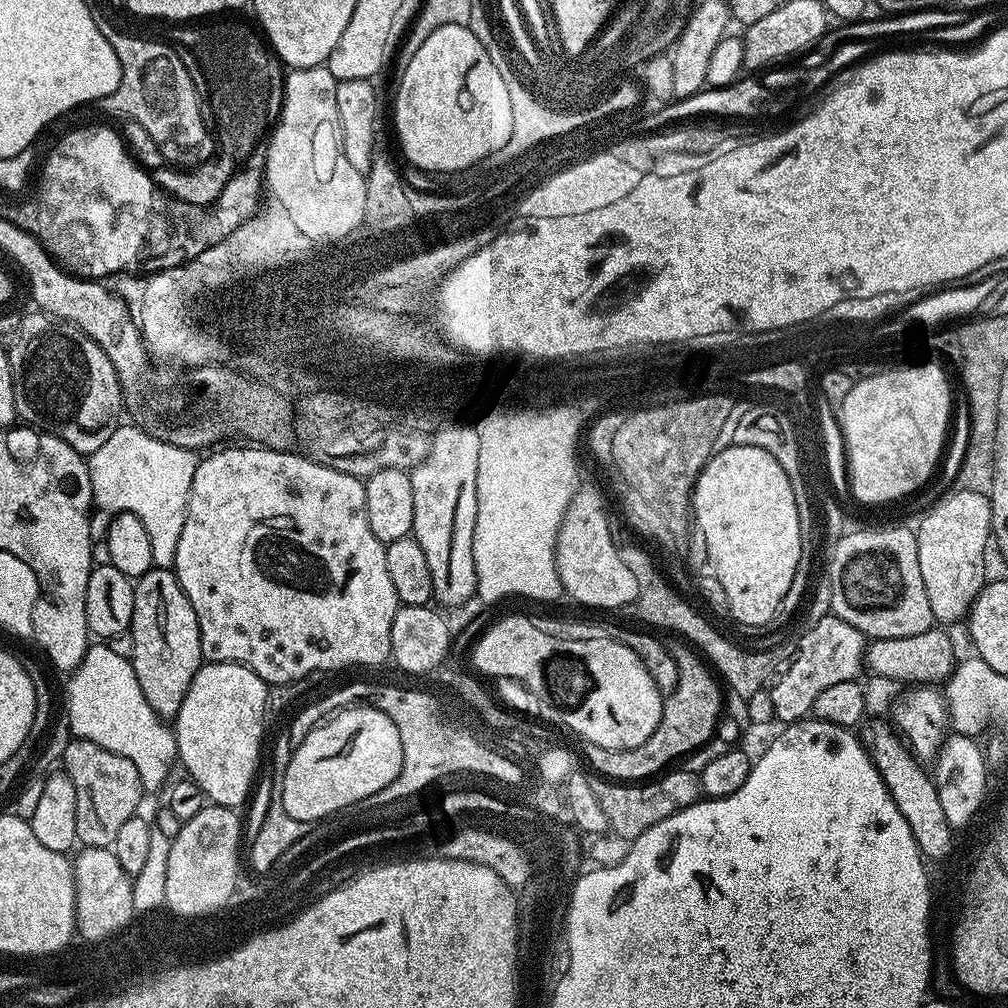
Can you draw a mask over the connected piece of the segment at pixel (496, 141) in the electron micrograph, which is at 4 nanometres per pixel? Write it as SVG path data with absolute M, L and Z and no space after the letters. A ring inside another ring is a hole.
M444 24L418 46L418 54L403 65L400 85L396 88L396 136L404 156L416 168L427 174L461 173L475 169L475 164L487 161L493 152L506 146L514 130L516 113L512 95L498 74L498 66L490 62L490 54L478 38L462 24Z

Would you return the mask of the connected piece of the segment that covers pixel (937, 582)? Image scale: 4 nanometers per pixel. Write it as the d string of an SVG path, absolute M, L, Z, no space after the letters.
M953 490L953 492L948 492L921 518L920 528L917 527L915 533L916 545L918 546L918 567L922 570L922 582L926 585L926 598L930 598L930 610L932 611L933 621L939 622L944 626L949 626L948 624L954 623L955 620L963 621L970 609L972 609L972 604L976 600L976 596L986 583L986 577L984 577L984 555L987 554L988 544L990 548L990 541L993 539L991 499L985 493L971 492L970 490Z

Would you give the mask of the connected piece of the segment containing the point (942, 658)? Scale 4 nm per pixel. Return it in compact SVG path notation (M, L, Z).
M933 626L922 634L910 634L910 638L872 640L864 653L867 671L895 680L901 686L936 686L947 681L958 663L958 655L951 638L943 631L947 632L943 627Z

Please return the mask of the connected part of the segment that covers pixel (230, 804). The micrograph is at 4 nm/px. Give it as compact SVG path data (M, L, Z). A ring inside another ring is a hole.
M211 662L201 663L198 674L194 674L194 678L190 682L190 690L186 690L186 698L182 702L182 706L178 710L178 714L174 717L174 731L176 734L176 751L178 753L179 763L184 763L187 775L194 782L198 782L198 786L202 786L205 797L213 804L221 804L223 808L239 809L240 803L248 796L248 791L252 788L252 779L256 776L256 763L260 760L260 743L264 740L264 714L268 709L268 689L269 685L265 684L262 678L258 678L258 674L252 669L244 667L243 664L213 664Z

